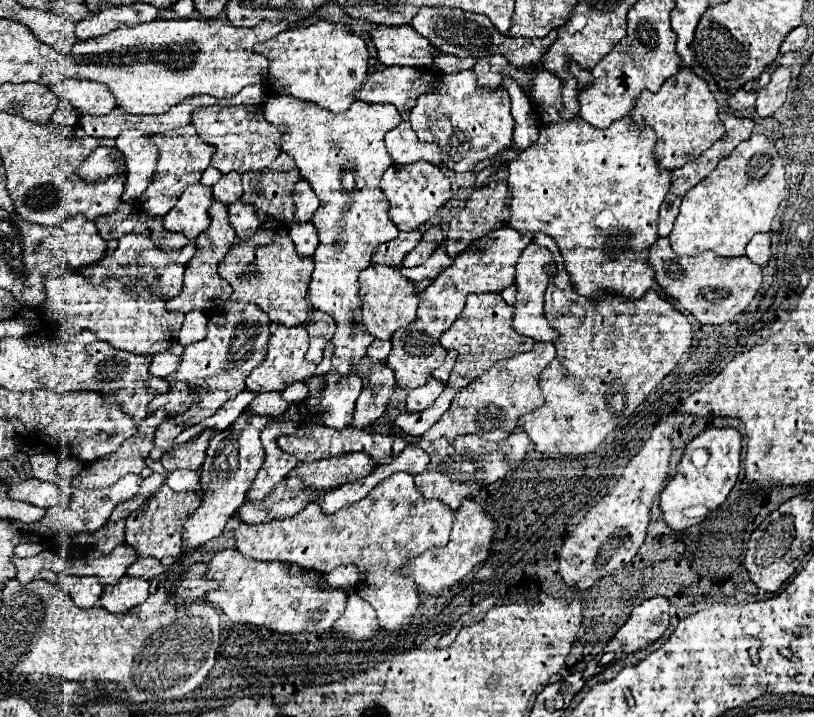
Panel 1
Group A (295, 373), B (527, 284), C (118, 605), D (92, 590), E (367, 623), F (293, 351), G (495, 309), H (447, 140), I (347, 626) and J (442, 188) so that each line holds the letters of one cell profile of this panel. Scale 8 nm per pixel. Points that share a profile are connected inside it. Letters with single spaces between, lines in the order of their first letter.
A F
B
C
D
E I
G
H
J

